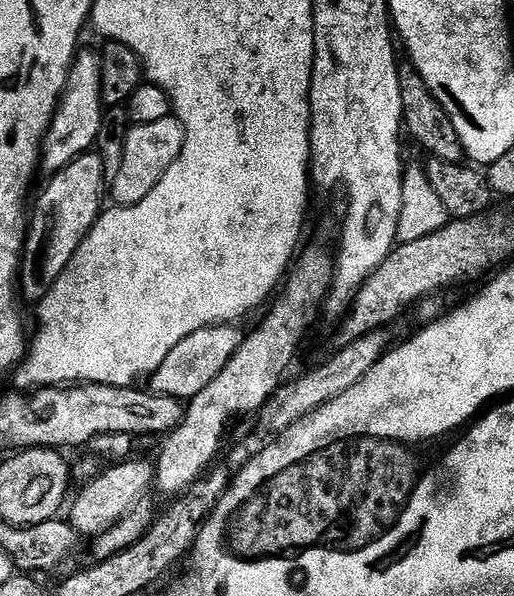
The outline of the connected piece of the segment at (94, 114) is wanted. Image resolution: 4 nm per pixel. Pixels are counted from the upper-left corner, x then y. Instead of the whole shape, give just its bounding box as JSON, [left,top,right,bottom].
[41,50,104,173]

